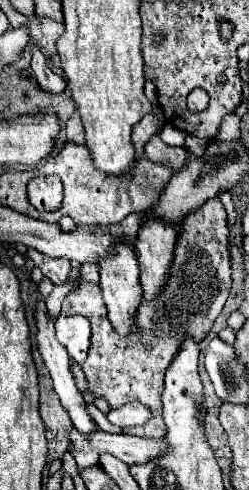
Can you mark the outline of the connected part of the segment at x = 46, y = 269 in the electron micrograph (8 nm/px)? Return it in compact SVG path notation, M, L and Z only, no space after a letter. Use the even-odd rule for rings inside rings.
M30 249L28 255L30 255L30 259L34 261L34 265L36 265L46 277L50 277L50 279L54 281L54 285L62 285L62 283L68 279L68 269L72 269L68 259L50 259L50 257L34 251L34 249Z

